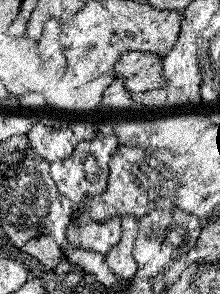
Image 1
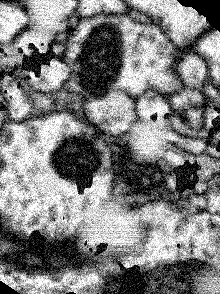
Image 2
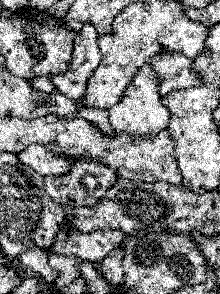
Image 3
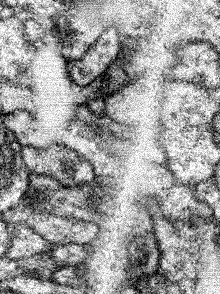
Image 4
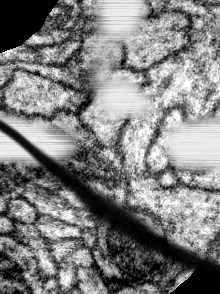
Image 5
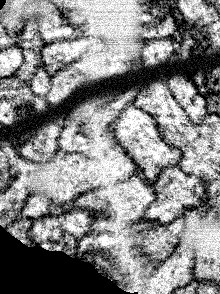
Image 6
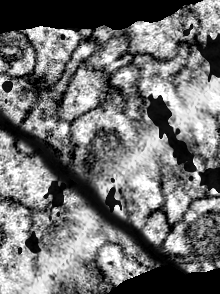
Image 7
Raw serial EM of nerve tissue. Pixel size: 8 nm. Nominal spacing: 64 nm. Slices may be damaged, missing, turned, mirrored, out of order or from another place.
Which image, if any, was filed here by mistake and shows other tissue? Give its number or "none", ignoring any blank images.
2

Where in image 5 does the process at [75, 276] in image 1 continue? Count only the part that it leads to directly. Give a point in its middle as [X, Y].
[54, 229]

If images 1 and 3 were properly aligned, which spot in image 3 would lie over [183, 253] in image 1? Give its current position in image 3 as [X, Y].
[183, 283]

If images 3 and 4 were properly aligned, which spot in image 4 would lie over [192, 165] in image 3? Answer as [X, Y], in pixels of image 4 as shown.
[181, 154]

